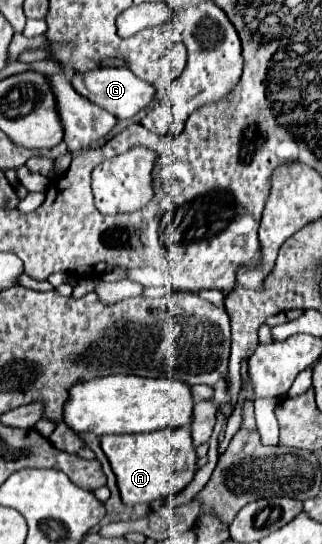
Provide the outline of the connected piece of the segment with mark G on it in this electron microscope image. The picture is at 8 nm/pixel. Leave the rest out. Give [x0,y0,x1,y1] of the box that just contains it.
[70,69,154,119]

